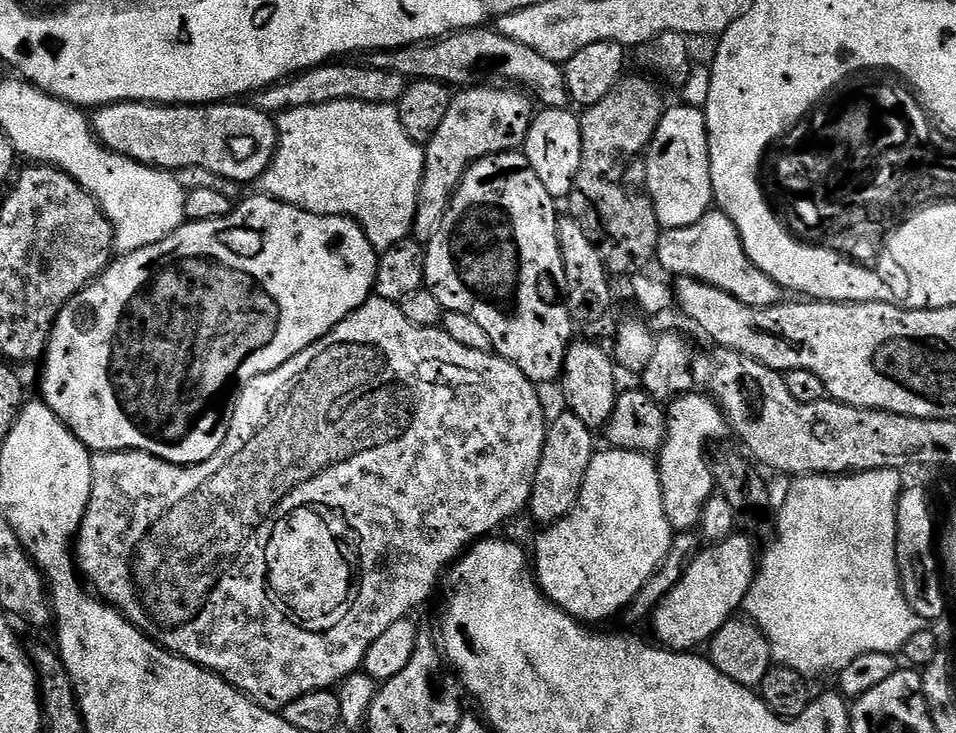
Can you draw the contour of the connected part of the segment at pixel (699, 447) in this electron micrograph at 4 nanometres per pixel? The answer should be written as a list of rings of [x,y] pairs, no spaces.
[[[689,394],[687,396],[679,397],[671,403],[667,405],[666,415],[668,418],[668,433],[666,434],[666,438],[664,439],[664,445],[661,446],[660,451],[658,453],[658,467],[660,470],[660,485],[662,486],[662,506],[666,510],[666,518],[670,522],[670,526],[672,527],[673,533],[679,534],[681,532],[690,532],[693,531],[700,523],[700,515],[702,514],[702,510],[706,506],[706,502],[714,495],[714,477],[712,475],[712,466],[709,460],[710,456],[710,447],[708,448],[708,444],[715,445],[717,442],[715,440],[720,440],[724,435],[729,435],[730,425],[728,419],[724,417],[724,412],[720,409],[719,404],[716,403],[715,400],[712,399],[711,395],[704,394],[704,396],[700,396],[701,394]]]

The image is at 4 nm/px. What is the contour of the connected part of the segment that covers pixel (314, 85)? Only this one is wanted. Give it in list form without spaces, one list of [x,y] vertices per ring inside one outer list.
[[[329,62],[305,72],[297,72],[296,75],[279,80],[268,88],[251,93],[250,103],[252,107],[269,114],[302,110],[302,106],[322,106],[326,102],[339,100],[399,105],[406,87],[405,76],[394,70],[374,70],[367,62],[348,63],[352,62]]]

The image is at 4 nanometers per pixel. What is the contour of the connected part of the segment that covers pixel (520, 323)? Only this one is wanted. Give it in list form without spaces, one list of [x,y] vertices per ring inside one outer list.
[[[523,151],[499,152],[493,156],[487,156],[470,165],[464,177],[460,179],[460,185],[456,187],[456,193],[453,194],[452,201],[448,203],[448,209],[442,218],[442,226],[438,226],[434,238],[426,245],[424,253],[426,258],[424,287],[430,290],[430,294],[434,294],[434,298],[438,298],[438,302],[442,302],[445,312],[457,312],[474,318],[474,322],[478,322],[478,326],[486,330],[486,338],[490,338],[492,343],[492,352],[503,360],[516,364],[518,370],[522,370],[522,374],[526,374],[526,378],[537,386],[552,384],[555,380],[557,383],[561,379],[568,346],[574,339],[574,329],[566,299],[566,270],[562,266],[562,250],[558,246],[560,225],[558,215],[556,216],[556,204],[557,201],[546,190],[546,186],[542,186],[538,174],[534,174]]]

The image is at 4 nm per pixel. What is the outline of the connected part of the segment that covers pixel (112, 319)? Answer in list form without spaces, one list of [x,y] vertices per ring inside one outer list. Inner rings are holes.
[[[255,194],[247,200],[241,199],[239,203],[232,209],[232,213],[226,218],[218,218],[210,222],[185,222],[180,225],[178,230],[174,230],[174,234],[170,234],[166,238],[162,238],[162,242],[154,242],[150,246],[146,246],[137,252],[129,252],[121,255],[119,258],[113,259],[108,268],[97,280],[87,284],[82,291],[74,298],[70,298],[70,302],[66,302],[64,309],[58,314],[56,323],[52,326],[52,333],[48,339],[48,351],[44,353],[42,367],[44,367],[44,377],[40,380],[40,392],[42,395],[42,403],[50,406],[50,410],[54,410],[54,414],[65,424],[71,432],[81,440],[93,453],[102,452],[145,452],[151,456],[157,456],[160,460],[165,460],[171,464],[201,464],[210,458],[214,458],[214,454],[218,454],[218,450],[222,446],[222,442],[226,442],[226,434],[228,433],[228,421],[230,419],[230,409],[241,389],[245,384],[250,383],[254,378],[258,378],[262,374],[270,374],[270,370],[278,370],[278,366],[282,366],[286,362],[290,362],[290,358],[297,356],[302,350],[306,350],[314,342],[318,342],[326,333],[330,332],[334,326],[342,323],[351,312],[357,312],[365,302],[373,295],[376,286],[376,262],[378,253],[374,246],[370,246],[370,242],[366,238],[364,231],[358,227],[347,216],[319,216],[313,212],[302,210],[293,204],[287,204],[281,200],[273,200],[270,196],[263,194]]]

